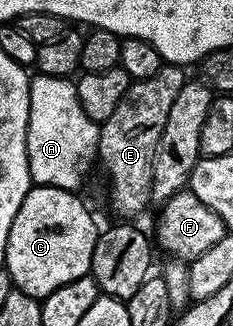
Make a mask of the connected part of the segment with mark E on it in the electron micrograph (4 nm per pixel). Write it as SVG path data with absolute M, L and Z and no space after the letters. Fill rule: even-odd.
M164 63L157 75L132 81L129 91L125 91L125 99L117 103L113 115L109 115L109 119L99 125L97 161L103 164L103 169L107 172L111 205L123 216L120 218L134 218L131 217L134 213L139 213L146 205L152 204L151 180L157 143L161 139L161 131L165 131L169 107L173 107L173 99L177 99L181 87L189 79L188 74L183 73L186 73L184 66Z

